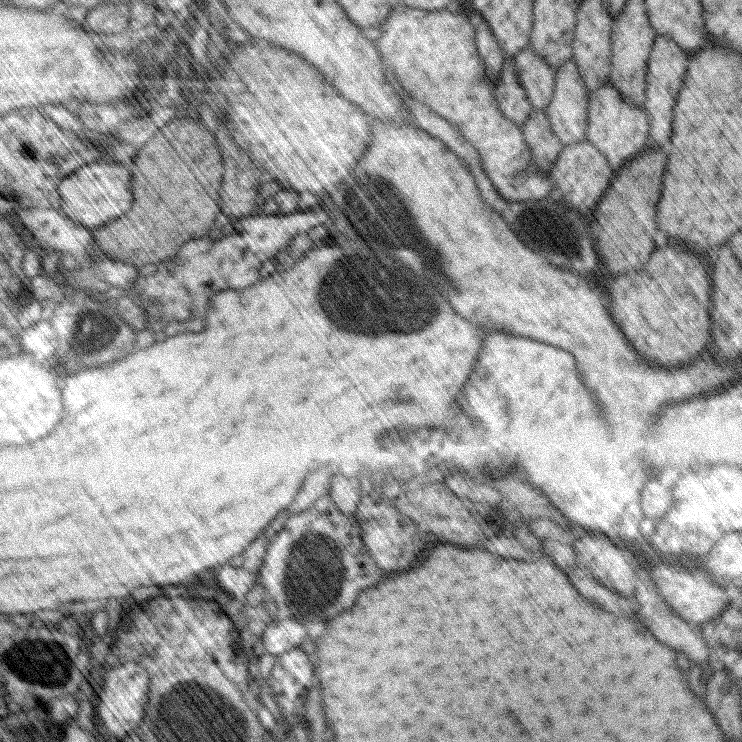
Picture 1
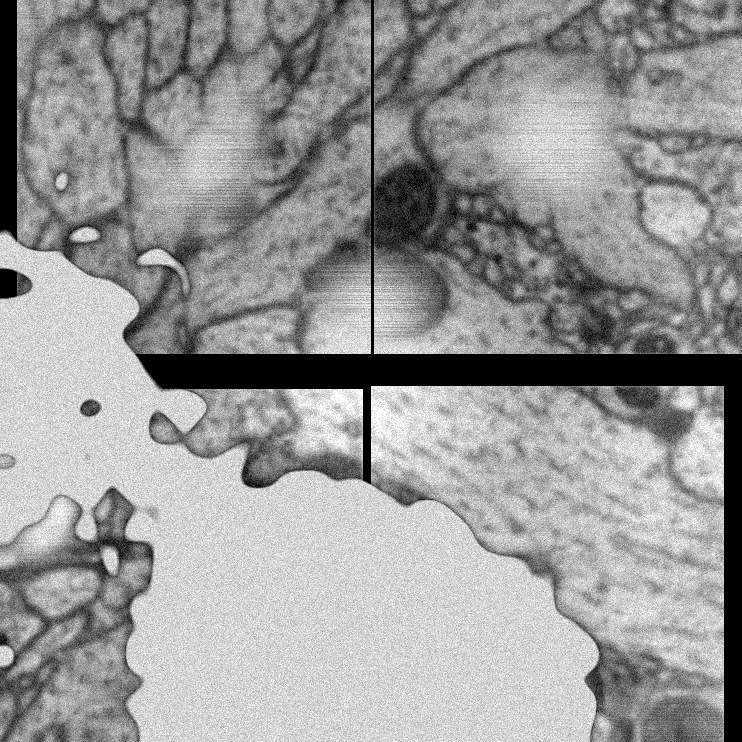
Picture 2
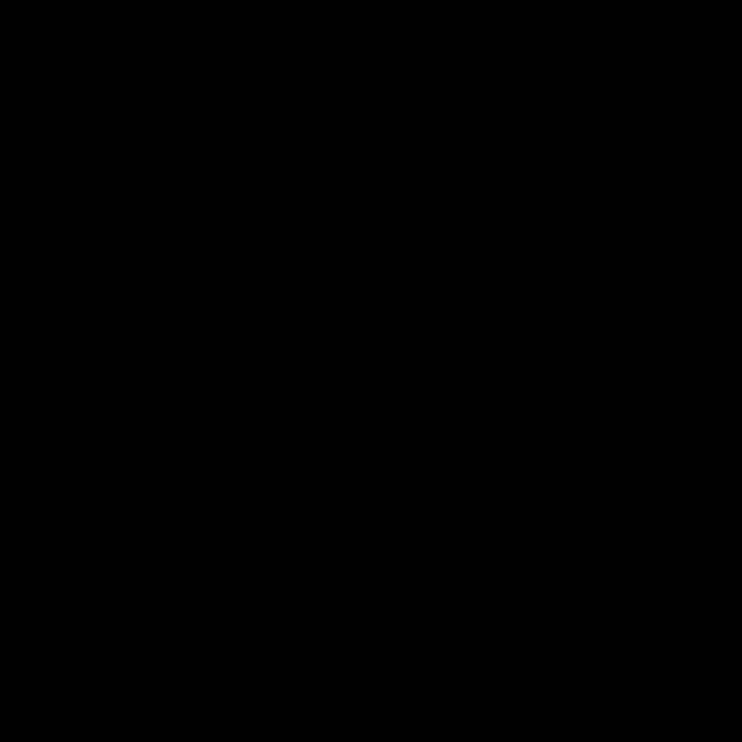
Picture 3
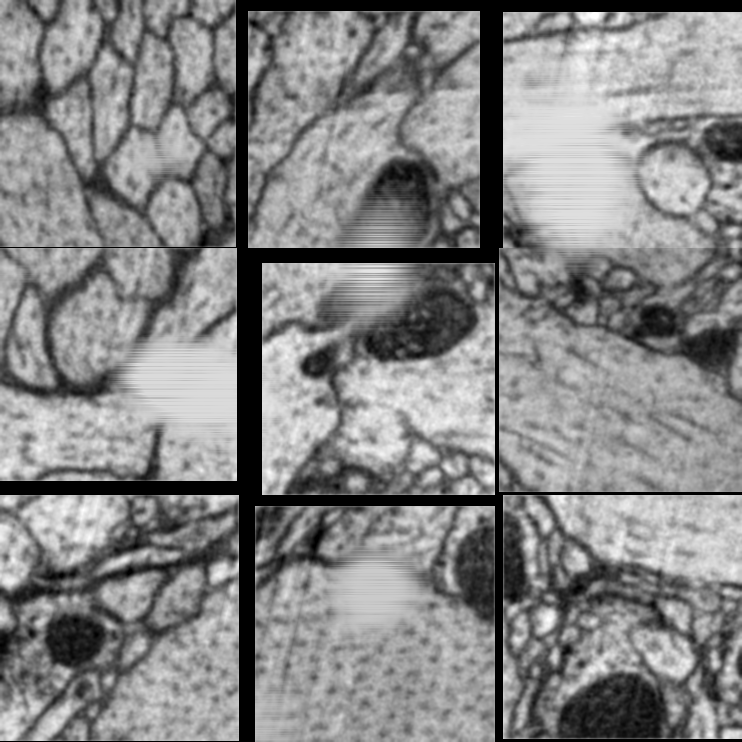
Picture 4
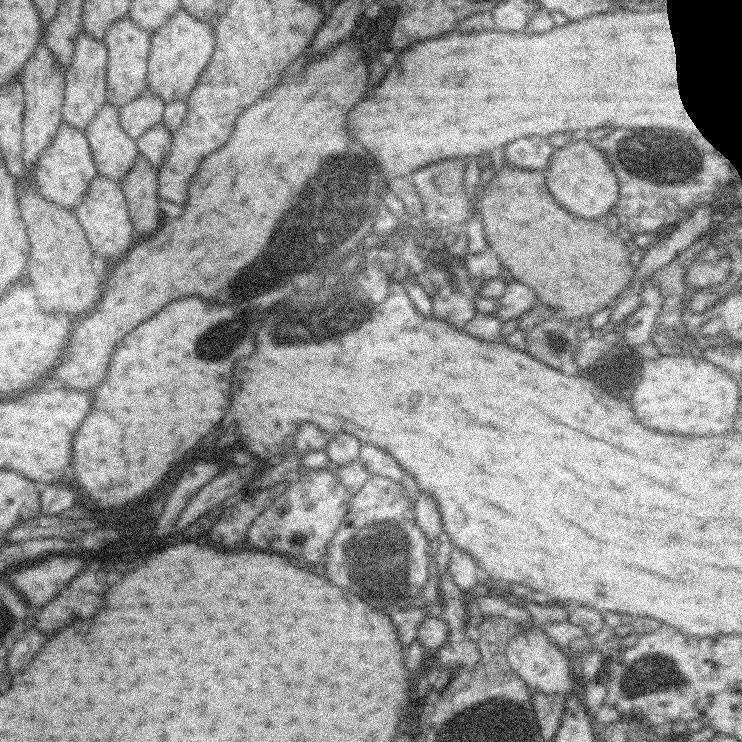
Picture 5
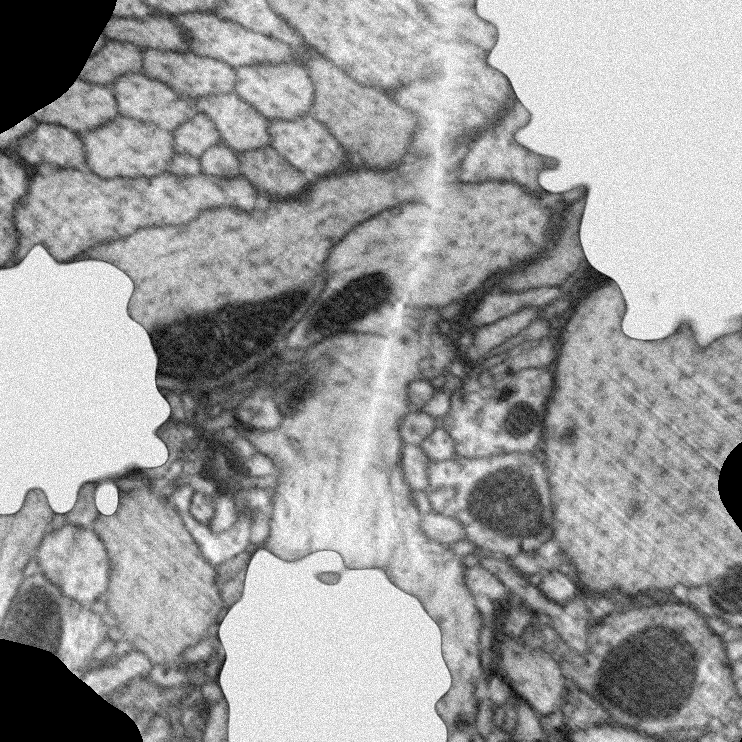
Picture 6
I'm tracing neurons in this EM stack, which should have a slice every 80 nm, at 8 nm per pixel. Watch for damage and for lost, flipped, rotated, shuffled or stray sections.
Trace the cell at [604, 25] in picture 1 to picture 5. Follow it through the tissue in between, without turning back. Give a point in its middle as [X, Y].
[83, 88]

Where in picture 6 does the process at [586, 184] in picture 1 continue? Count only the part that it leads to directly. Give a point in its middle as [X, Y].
[308, 143]

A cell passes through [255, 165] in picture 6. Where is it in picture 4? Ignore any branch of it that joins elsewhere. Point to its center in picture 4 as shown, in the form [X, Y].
[209, 178]

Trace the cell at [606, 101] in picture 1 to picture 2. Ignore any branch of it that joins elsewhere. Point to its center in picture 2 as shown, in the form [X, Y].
[169, 114]

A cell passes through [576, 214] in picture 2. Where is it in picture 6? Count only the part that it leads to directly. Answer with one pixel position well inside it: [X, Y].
[163, 593]

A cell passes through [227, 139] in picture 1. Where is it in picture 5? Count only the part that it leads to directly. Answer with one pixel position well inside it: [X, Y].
[439, 185]

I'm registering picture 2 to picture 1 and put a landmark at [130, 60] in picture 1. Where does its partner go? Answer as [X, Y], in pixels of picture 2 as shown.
[650, 80]

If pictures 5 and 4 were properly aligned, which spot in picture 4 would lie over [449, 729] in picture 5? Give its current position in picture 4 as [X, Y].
[575, 712]

